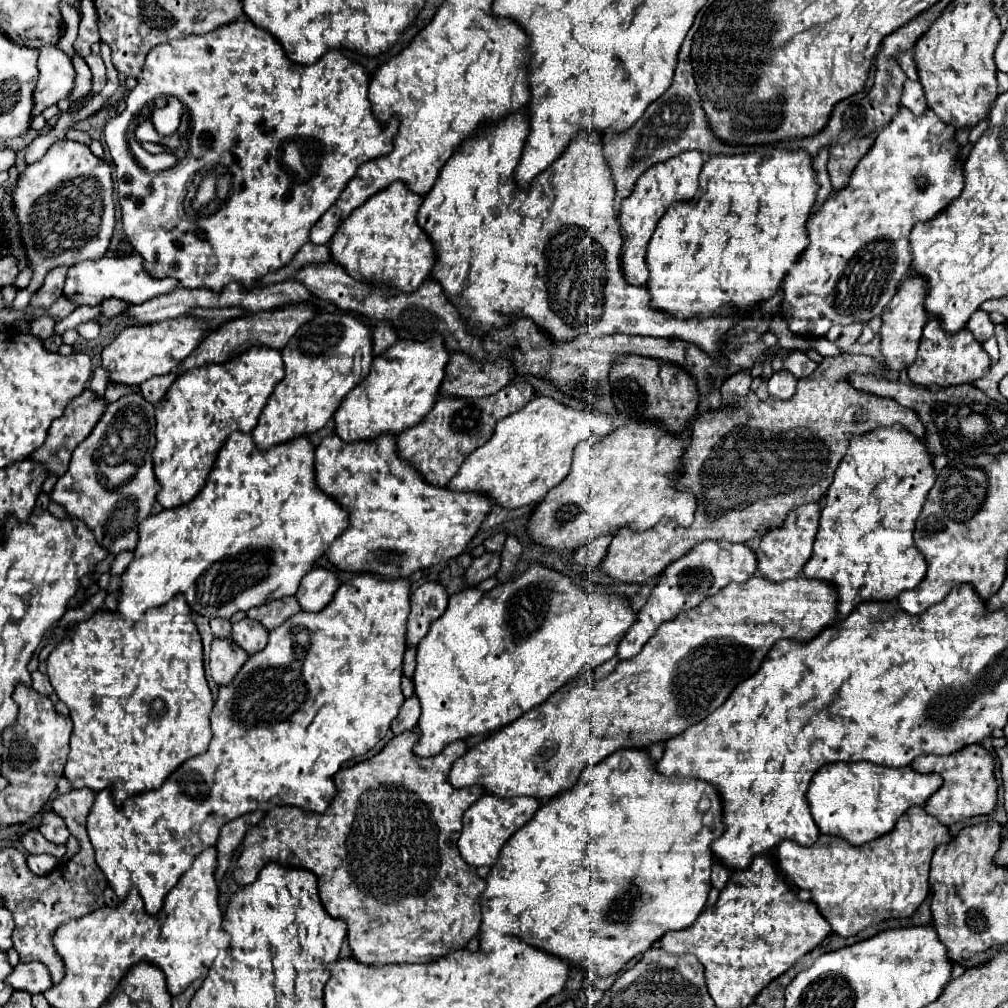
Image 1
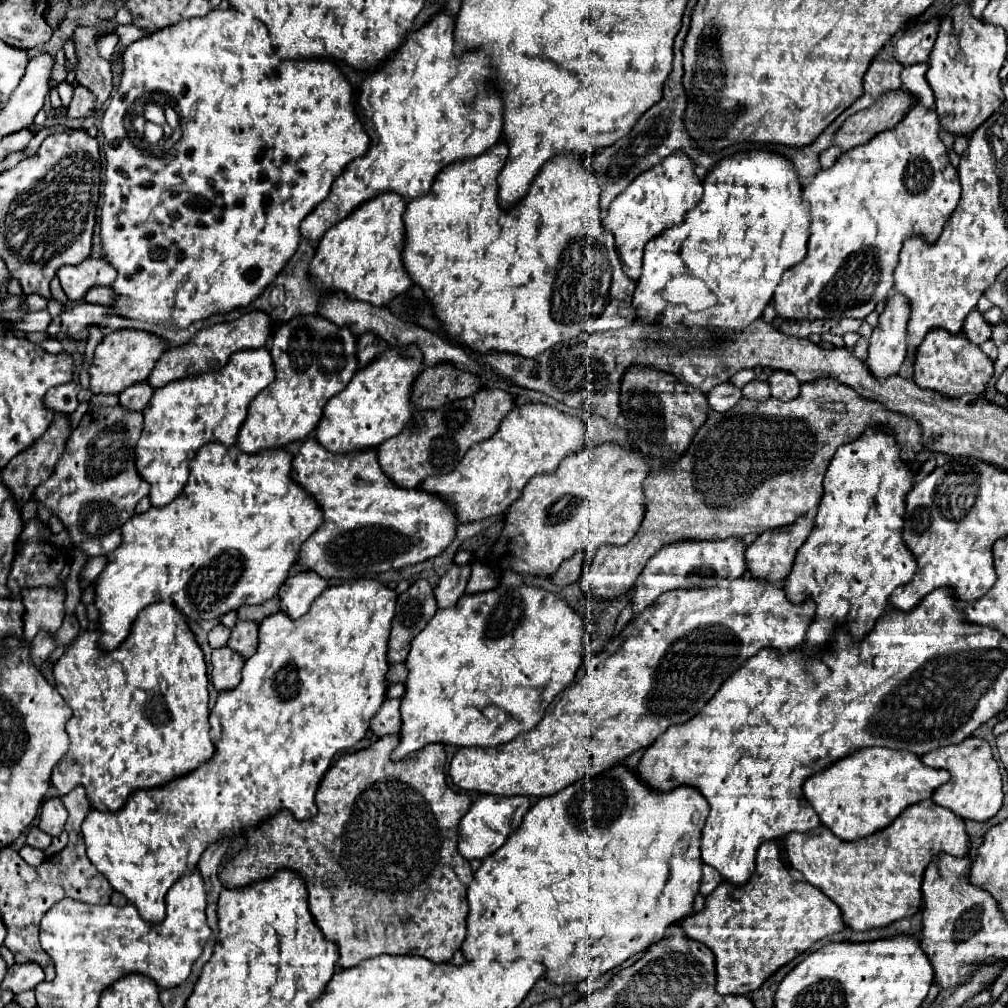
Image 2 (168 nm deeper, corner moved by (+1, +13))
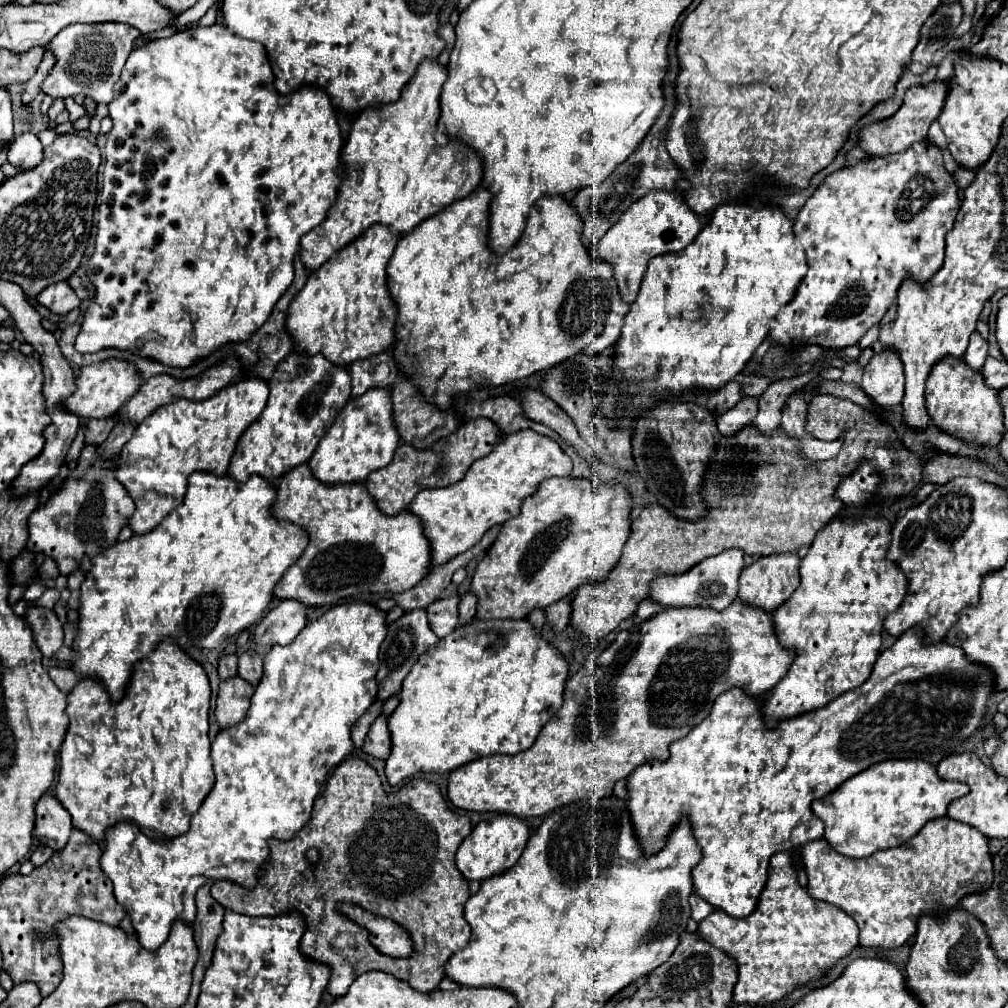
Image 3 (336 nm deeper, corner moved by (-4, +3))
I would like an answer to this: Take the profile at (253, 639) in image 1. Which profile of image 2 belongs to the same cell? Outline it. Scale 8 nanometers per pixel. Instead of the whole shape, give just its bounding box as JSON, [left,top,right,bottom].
[229,621,259,659]

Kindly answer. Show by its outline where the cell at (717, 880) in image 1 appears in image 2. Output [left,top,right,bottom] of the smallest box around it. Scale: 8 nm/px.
[699,865,721,897]

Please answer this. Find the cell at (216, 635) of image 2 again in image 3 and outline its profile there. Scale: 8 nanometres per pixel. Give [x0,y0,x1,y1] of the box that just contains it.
[218,653,238,679]

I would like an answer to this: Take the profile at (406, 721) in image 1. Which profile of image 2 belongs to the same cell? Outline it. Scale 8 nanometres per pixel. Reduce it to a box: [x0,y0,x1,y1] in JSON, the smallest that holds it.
[369,699,401,737]

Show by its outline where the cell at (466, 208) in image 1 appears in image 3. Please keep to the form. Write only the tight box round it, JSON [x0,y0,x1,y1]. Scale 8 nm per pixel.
[388,183,624,407]

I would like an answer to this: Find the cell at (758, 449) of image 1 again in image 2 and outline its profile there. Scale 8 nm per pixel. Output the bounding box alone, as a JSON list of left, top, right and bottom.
[581,377,923,601]

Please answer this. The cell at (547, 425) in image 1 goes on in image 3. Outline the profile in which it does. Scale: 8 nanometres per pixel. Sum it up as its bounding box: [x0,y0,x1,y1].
[410,429,572,565]

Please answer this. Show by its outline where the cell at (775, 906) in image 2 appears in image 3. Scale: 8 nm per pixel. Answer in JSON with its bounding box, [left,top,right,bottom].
[698,853,858,1005]

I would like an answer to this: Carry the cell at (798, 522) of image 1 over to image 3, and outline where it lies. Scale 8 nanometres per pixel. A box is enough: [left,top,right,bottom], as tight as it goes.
[738,553,800,611]

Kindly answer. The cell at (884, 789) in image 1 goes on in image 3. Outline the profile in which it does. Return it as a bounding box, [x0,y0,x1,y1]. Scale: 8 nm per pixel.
[812,761,970,857]

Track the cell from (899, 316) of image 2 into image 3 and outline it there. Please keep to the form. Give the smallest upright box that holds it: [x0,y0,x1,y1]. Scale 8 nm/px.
[860,347,904,407]

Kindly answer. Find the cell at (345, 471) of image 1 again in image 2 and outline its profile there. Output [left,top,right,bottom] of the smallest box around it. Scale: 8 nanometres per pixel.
[291,437,457,579]

